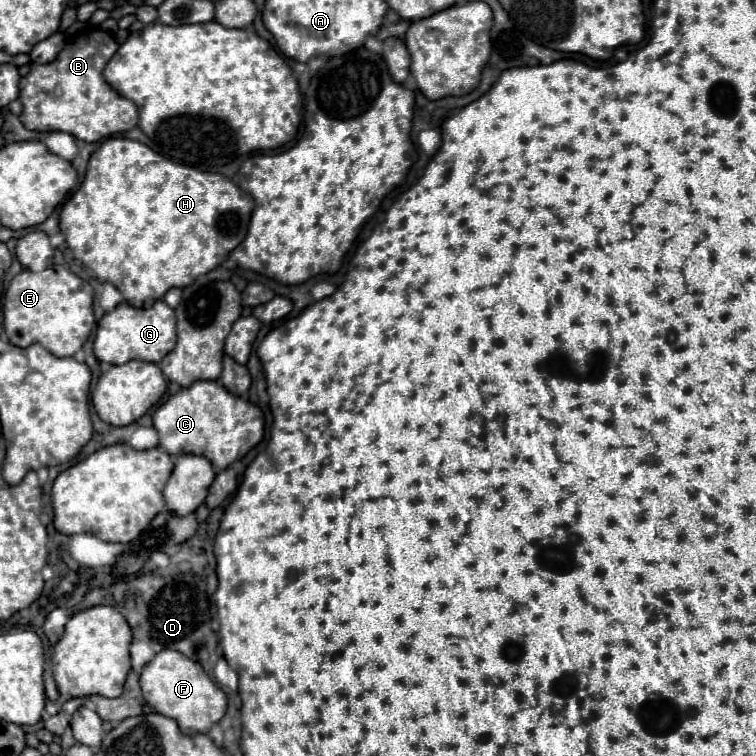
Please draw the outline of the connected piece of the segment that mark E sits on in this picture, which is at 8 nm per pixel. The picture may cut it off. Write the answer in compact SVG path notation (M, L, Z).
M50 266L44 272L22 270L12 278L4 300L4 330L14 346L42 344L56 358L74 356L88 340L96 320L92 314L94 292L88 282L64 266Z

